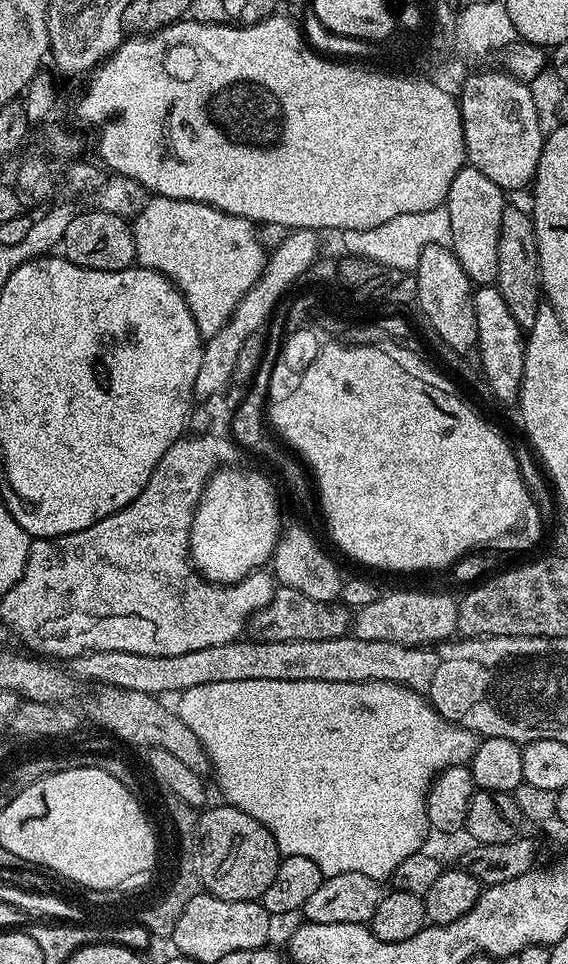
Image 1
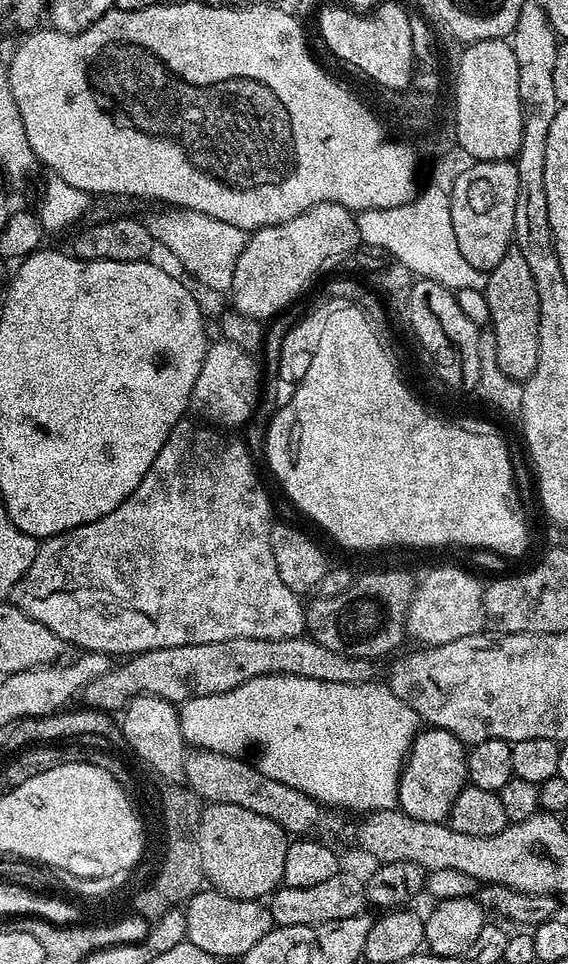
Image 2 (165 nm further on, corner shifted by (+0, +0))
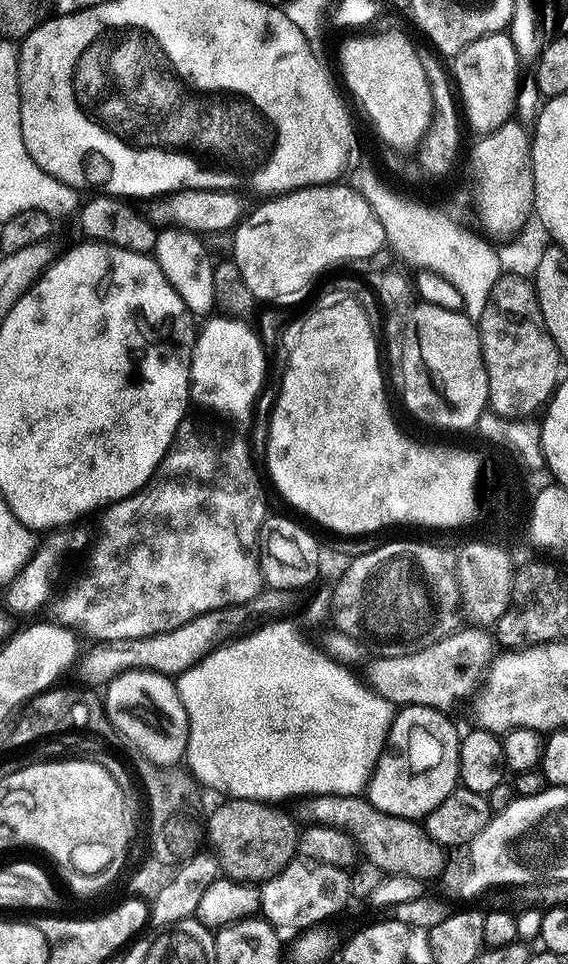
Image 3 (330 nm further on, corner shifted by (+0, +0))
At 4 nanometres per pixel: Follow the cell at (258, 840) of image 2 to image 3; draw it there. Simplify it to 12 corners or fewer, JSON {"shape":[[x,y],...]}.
{"shape":[[262,800],[207,813],[227,879],[259,886],[297,859],[297,821]]}

